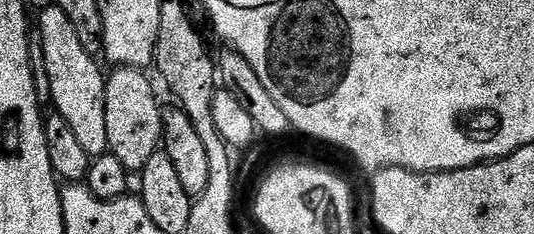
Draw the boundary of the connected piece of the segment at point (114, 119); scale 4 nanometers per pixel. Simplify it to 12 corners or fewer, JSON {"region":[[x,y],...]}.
{"region":[[144,69],[105,80],[108,153],[139,172],[162,145]]}

